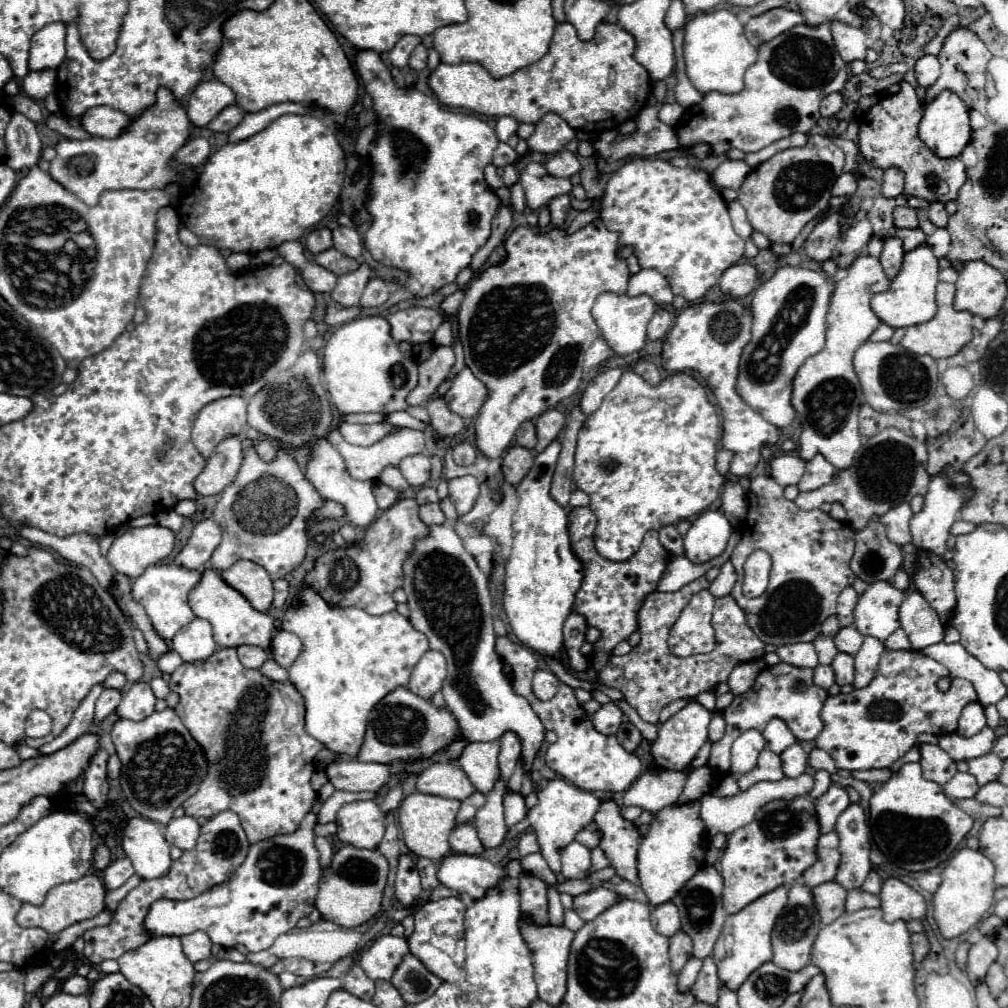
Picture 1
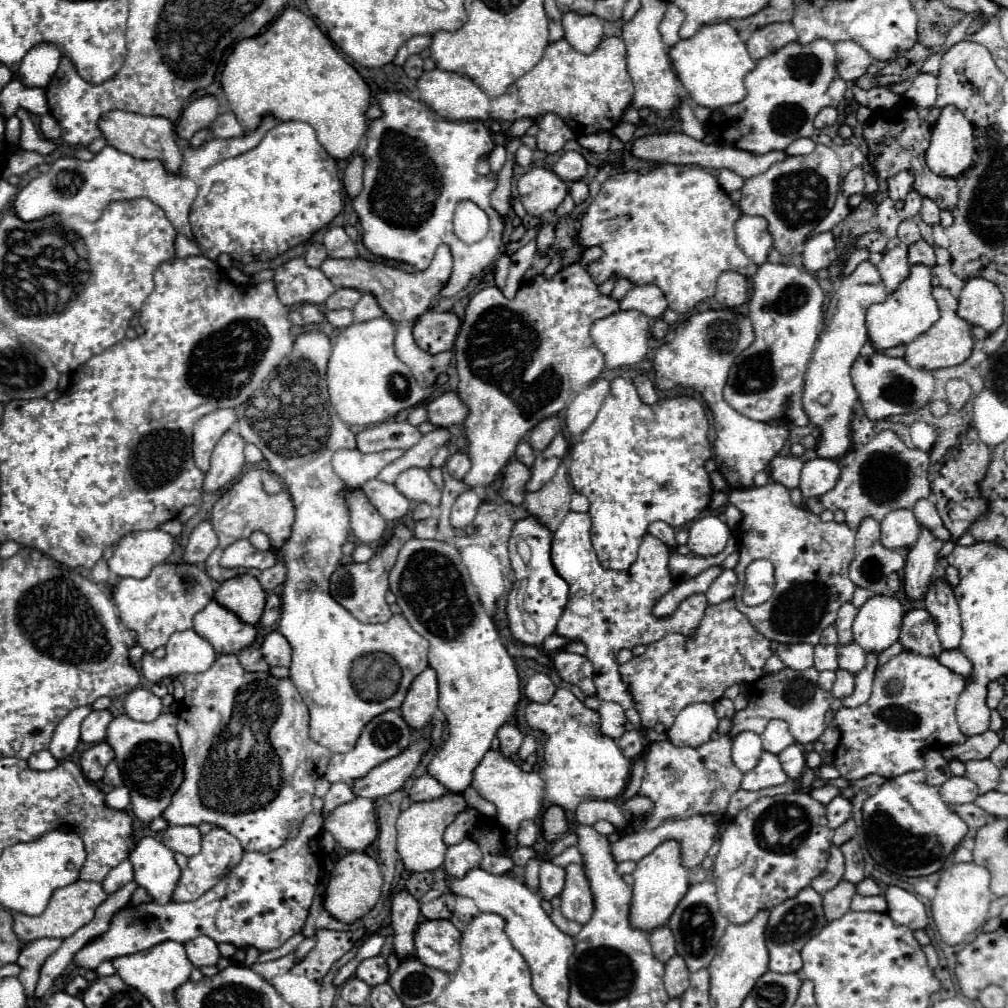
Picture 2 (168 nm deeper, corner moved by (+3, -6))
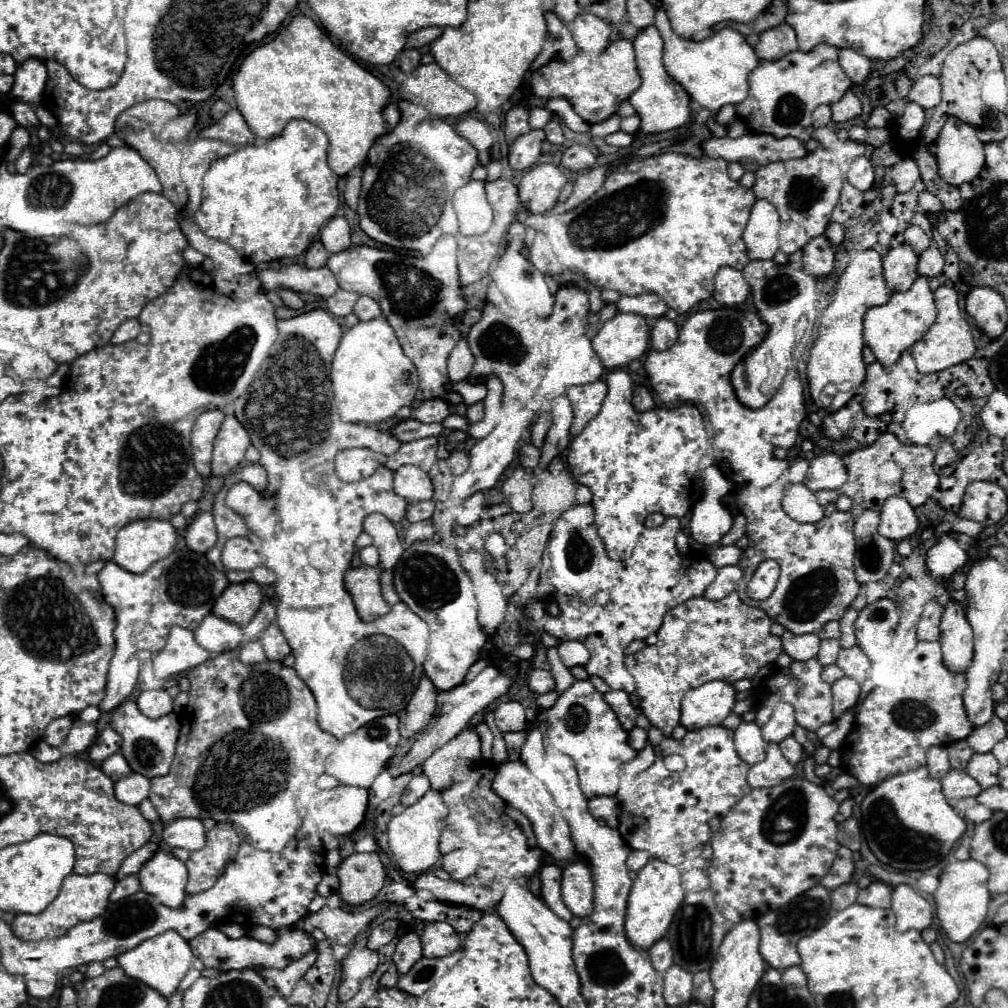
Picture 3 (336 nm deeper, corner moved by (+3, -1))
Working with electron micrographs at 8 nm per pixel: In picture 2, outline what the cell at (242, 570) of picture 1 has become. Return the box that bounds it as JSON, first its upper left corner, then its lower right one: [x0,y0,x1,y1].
[215,574,265,626]

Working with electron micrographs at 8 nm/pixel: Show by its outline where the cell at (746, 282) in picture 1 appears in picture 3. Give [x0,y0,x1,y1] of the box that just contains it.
[713,267,749,305]

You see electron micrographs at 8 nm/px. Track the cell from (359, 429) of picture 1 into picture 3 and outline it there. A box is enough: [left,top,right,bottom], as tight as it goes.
[391,419,443,443]

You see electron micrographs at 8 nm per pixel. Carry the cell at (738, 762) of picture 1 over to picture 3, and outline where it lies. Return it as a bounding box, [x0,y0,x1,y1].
[735,721,767,765]

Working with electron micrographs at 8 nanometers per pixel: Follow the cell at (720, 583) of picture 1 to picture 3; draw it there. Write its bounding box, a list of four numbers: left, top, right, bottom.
[705,565,743,601]

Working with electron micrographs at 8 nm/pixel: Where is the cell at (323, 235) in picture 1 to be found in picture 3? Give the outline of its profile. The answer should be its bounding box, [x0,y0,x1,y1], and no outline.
[304,241,329,269]

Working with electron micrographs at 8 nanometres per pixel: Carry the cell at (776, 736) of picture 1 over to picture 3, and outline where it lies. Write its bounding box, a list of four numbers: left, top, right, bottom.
[761,703,795,743]

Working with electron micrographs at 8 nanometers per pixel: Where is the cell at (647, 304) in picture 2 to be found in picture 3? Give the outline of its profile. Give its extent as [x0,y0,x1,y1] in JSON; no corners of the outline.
[617,293,667,317]

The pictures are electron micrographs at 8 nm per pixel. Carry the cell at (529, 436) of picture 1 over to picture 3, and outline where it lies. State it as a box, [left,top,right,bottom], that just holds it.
[517,443,541,469]

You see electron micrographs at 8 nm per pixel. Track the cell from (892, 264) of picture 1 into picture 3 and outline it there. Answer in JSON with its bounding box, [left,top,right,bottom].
[883,243,917,291]

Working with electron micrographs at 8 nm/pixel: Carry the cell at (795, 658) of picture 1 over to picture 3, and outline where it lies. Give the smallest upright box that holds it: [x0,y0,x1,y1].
[781,631,819,661]

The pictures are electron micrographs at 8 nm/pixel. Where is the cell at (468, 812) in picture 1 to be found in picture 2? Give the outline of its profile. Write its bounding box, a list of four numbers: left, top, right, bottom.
[443,808,477,846]

